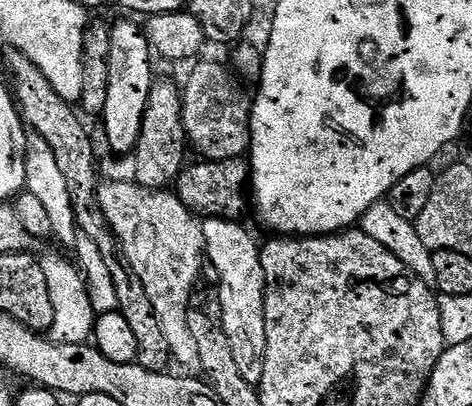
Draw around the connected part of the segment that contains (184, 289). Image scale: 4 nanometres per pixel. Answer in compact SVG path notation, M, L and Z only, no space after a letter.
M102 182L97 189L97 200L115 237L121 242L131 269L135 269L135 277L139 277L143 289L147 289L147 298L155 308L155 317L159 317L159 325L171 348L173 363L181 366L178 368L182 372L200 372L199 345L191 334L188 317L191 293L202 278L201 266L204 268L207 263L202 220L183 205L176 193L148 191L136 182Z

